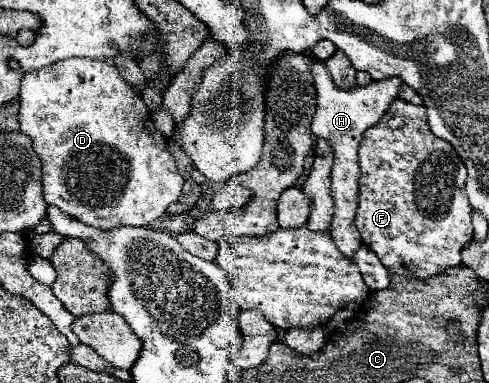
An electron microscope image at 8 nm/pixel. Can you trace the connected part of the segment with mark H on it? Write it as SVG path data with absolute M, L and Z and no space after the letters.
M312 58L312 76L314 76L314 86L316 86L316 114L312 118L310 130L316 138L324 138L332 144L334 148L334 166L332 166L332 196L334 196L334 220L330 228L330 236L334 238L338 250L354 260L356 250L360 248L360 236L358 230L354 228L354 212L358 208L358 178L360 178L360 166L358 166L358 146L360 138L366 128L374 126L380 118L382 112L388 110L392 100L398 96L398 88L402 80L398 78L388 78L380 82L372 82L364 88L356 90L338 90L334 82L330 80L330 74L326 72L324 62Z

